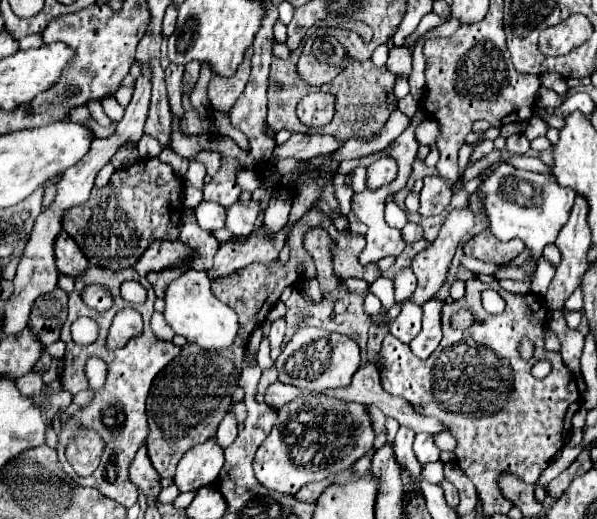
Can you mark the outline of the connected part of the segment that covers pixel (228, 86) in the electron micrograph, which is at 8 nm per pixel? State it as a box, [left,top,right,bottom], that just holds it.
[209,60,251,112]

